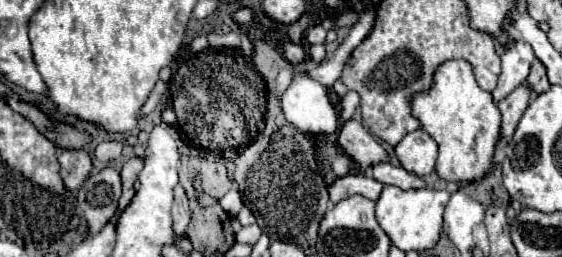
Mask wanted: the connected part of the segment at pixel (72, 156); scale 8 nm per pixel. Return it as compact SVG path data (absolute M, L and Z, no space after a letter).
M67 149L67 151L61 151L59 165L61 165L59 171L61 171L65 189L77 191L91 171L91 157L83 149L79 149L79 151Z

